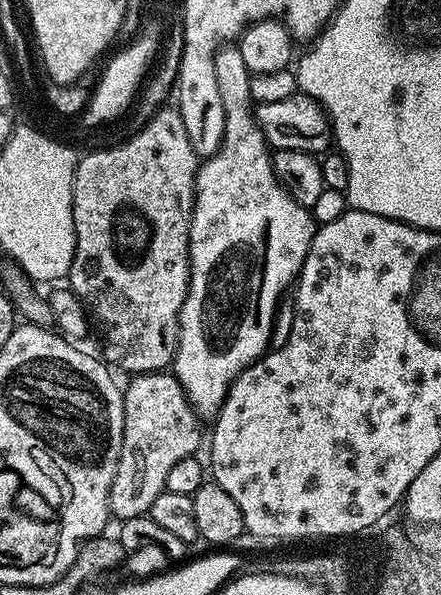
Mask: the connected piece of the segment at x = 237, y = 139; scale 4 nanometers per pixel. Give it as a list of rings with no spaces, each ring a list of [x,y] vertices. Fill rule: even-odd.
[[[224,44],[215,53],[215,70],[217,71],[217,91],[221,91],[221,107],[225,119],[225,135],[221,139],[221,147],[213,156],[206,158],[199,166],[199,172],[195,174],[195,205],[191,208],[191,226],[189,227],[189,255],[191,256],[191,278],[185,295],[185,303],[181,307],[179,316],[179,346],[175,352],[173,362],[173,376],[181,383],[185,395],[191,406],[195,408],[200,418],[211,419],[218,414],[227,397],[227,392],[232,383],[251,364],[258,361],[264,353],[268,352],[272,344],[271,332],[275,329],[275,308],[279,305],[279,296],[292,288],[293,282],[299,276],[299,268],[305,263],[305,255],[311,246],[311,240],[317,228],[317,222],[312,210],[308,206],[297,203],[281,187],[277,175],[273,171],[271,162],[272,150],[269,148],[265,135],[255,118],[255,111],[251,99],[251,78],[253,74],[245,67],[245,59],[241,59],[241,51],[234,44]]]

